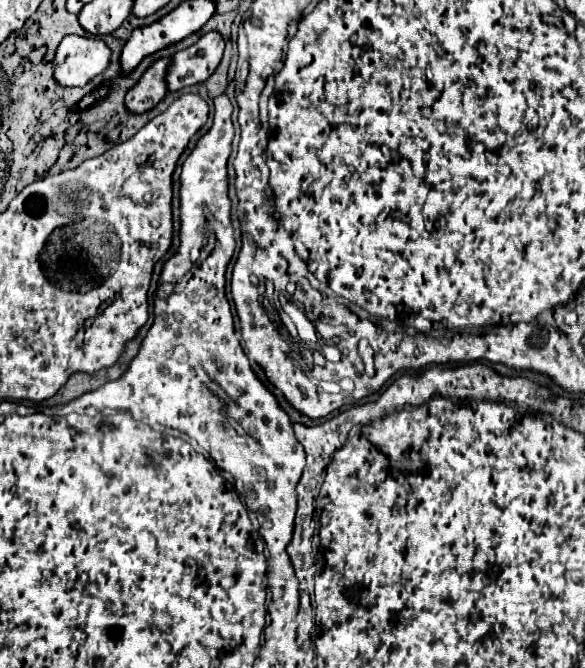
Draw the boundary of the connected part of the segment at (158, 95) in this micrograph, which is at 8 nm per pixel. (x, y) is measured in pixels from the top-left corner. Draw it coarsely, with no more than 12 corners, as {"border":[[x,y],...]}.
{"border":[[172,57],[154,61],[128,91],[126,107],[144,113],[168,93]]}

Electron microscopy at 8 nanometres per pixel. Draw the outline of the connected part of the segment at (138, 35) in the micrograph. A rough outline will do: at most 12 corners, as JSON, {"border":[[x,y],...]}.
{"border":[[160,19],[134,29],[122,51],[130,73],[146,55],[166,47]]}

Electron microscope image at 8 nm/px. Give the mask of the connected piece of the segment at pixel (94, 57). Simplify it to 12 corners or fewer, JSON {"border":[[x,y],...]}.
{"border":[[66,35],[58,83],[82,87],[112,63],[100,37]]}

